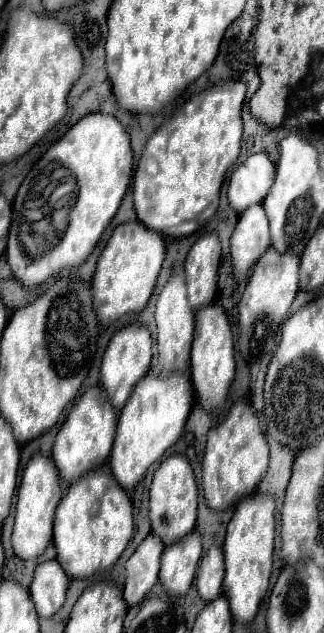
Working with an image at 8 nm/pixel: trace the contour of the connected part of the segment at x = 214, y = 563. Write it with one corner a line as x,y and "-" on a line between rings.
212,547
202,559
196,571
196,587
198,595
210,603
218,595
222,595
222,579
224,579
224,553
220,547

